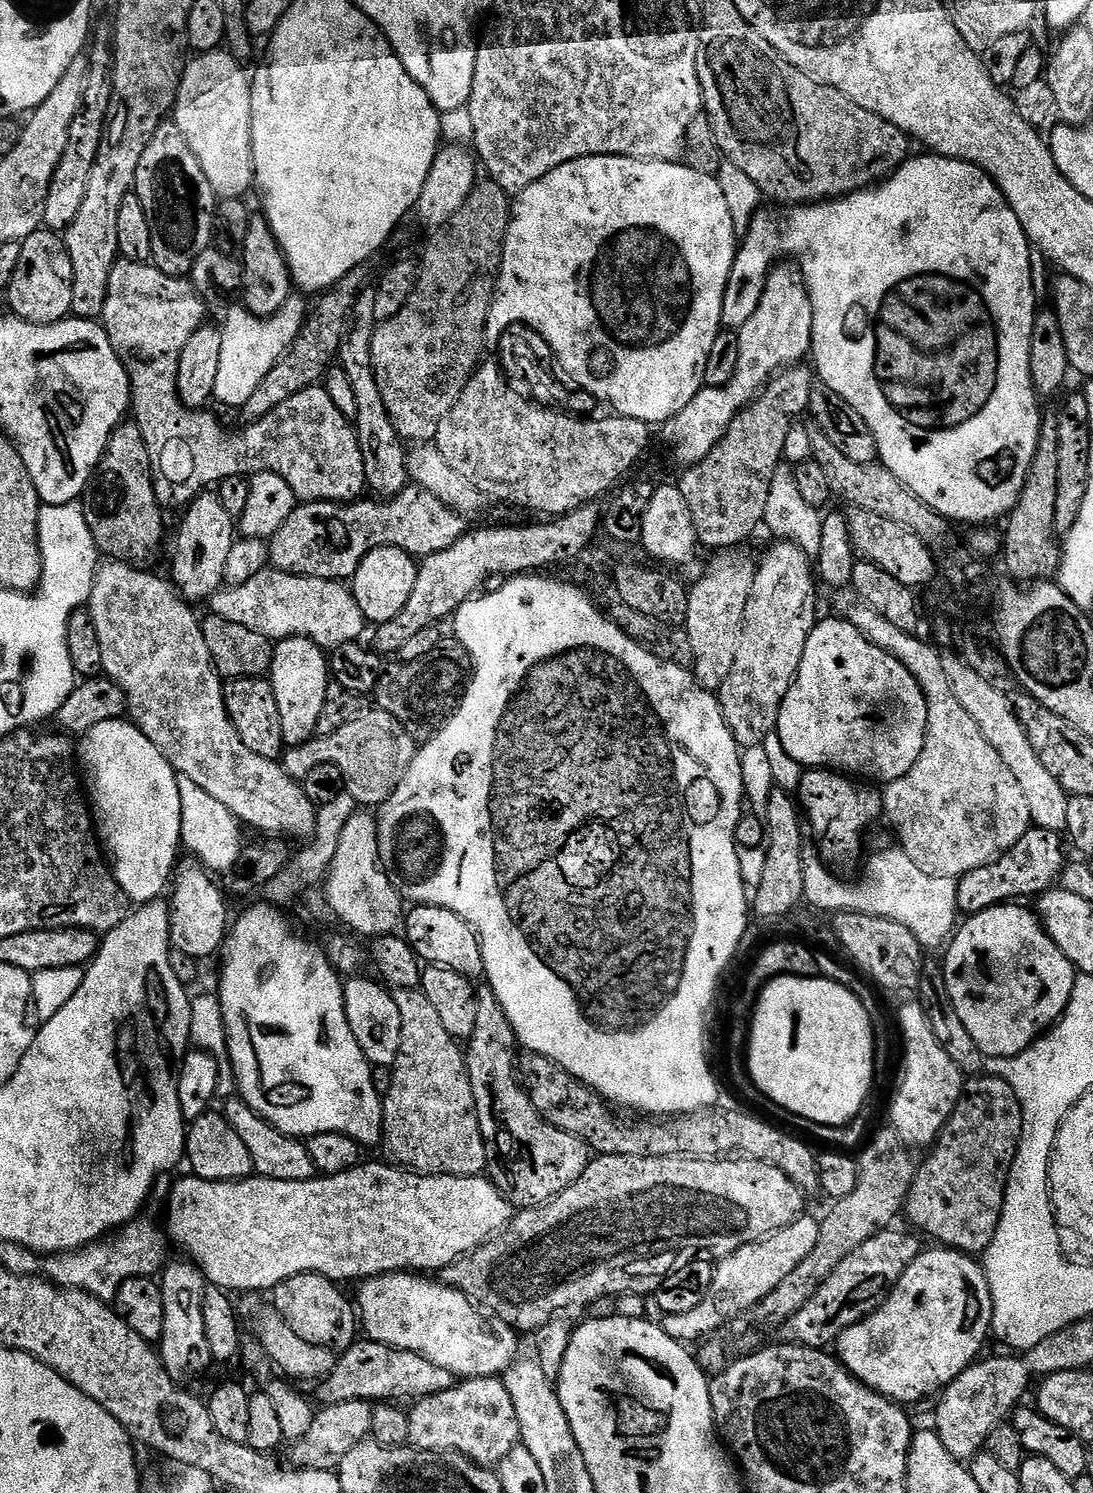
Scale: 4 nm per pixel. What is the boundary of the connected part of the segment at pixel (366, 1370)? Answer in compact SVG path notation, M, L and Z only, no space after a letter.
M360 1338L337 1359L336 1369L323 1381L322 1387L328 1404L341 1404L351 1400L400 1402L403 1396L409 1396L409 1401L415 1402L425 1396L444 1392L453 1384L454 1375L450 1370L434 1366L434 1362L419 1352L403 1352L401 1348L391 1348L376 1340Z

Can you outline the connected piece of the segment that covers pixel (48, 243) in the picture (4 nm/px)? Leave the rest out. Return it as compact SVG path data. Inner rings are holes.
M41 230L22 242L21 258L6 289L11 315L31 324L56 324L69 319L74 302L74 266L57 233Z

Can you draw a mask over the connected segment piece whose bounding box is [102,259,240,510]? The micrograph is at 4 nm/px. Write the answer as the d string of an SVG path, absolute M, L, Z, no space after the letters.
M121 259L110 274L102 327L128 375L133 394L130 412L142 430L142 438L146 438L146 450L152 463L152 478L156 482L156 501L164 510L180 507L183 509L195 500L198 494L207 489L204 487L209 487L211 471L214 468L219 481L220 472L240 472L240 468L236 468L236 434L226 434L220 428L212 428L208 432L206 421L180 420L179 416L182 405L175 388L178 382L178 358L182 354L182 346L190 342L190 338L198 329L205 327L204 304L205 297L201 296L187 279L168 276L154 266L132 264L129 260Z

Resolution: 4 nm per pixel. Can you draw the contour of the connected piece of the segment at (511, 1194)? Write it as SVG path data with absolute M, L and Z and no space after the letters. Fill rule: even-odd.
M481 987L478 992L478 1014L474 1034L466 1042L466 1063L476 1103L476 1117L480 1123L482 1138L486 1146L486 1158L488 1159L486 1176L491 1180L492 1185L508 1199L513 1209L527 1210L543 1208L544 1205L551 1204L569 1186L577 1184L580 1175L588 1169L590 1149L574 1134L566 1134L540 1117L540 1112L520 1087L518 1072L514 1067L518 1060L516 1048L518 1049L518 1041L510 1018L506 1018L491 988Z

